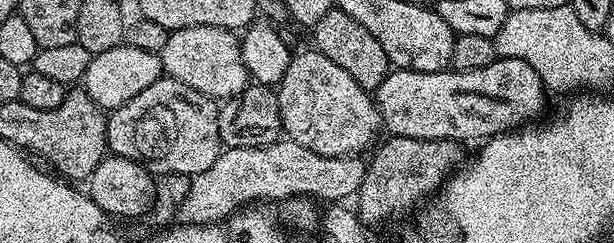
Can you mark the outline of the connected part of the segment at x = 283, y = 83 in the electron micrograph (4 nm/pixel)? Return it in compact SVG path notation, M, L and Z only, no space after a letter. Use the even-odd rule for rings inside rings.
M316 49L291 55L276 89L285 137L316 154L334 158L358 156L382 132L382 118L369 91L360 88L344 68Z

